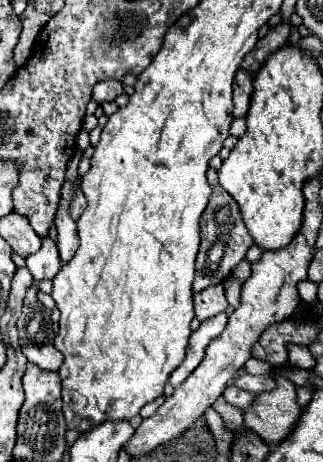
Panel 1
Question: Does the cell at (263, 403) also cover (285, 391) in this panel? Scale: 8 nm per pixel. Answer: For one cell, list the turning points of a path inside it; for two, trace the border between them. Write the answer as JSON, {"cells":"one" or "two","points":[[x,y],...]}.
{"cells":"one","points":[[274,399]]}

